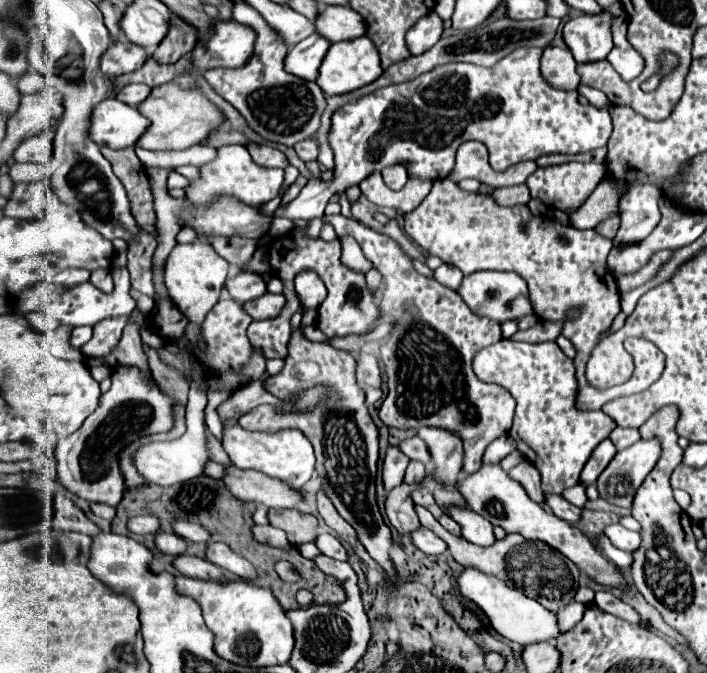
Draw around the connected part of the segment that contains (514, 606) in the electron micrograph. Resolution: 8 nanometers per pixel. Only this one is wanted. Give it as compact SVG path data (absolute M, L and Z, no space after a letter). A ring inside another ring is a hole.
M469 566L457 576L457 588L463 598L473 602L487 616L493 630L511 642L533 644L533 642L543 642L547 638L559 636L555 614L545 610L539 602L527 598L521 590L507 586L503 580L499 580L491 574L485 574L485 572Z

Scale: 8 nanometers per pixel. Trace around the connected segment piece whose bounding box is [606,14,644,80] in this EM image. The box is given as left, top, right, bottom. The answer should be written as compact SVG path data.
M624 14L613 19L611 29L614 48L606 59L625 80L633 80L633 78L637 78L641 74L644 68L644 60L634 48L627 44L628 23L628 16Z

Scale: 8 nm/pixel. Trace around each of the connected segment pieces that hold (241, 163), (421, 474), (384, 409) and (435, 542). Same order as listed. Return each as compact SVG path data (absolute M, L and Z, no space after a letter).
M231 144L231 146L221 146L217 150L217 158L201 166L201 178L191 182L191 186L187 188L187 198L199 208L211 206L215 196L233 196L245 206L261 206L277 196L281 182L283 182L283 170L263 168L251 160L245 146Z
M409 462L405 472L405 484L421 484L427 476L427 466L421 462Z
M325 216L327 222L333 224L337 236L353 236L365 258L371 260L373 268L381 272L385 290L379 300L379 310L381 316L391 316L393 318L393 330L385 344L381 346L381 360L385 364L385 374L387 374L387 386L389 394L381 404L379 418L383 420L385 426L389 428L441 428L447 430L463 440L463 472L473 474L481 468L483 464L483 454L485 448L499 438L501 434L507 434L515 416L515 400L513 396L497 384L487 384L481 382L473 370L471 370L471 360L477 354L477 350L499 342L501 336L501 324L483 316L477 316L475 312L469 310L465 300L451 288L439 284L433 278L425 278L413 270L413 264L409 256L401 250L401 246L389 238L383 236L371 228L367 228L361 222L353 222L345 216Z
M417 528L415 532L411 532L411 542L415 548L419 548L425 554L443 554L447 550L447 546L441 542L441 538L437 538L433 532L429 532L427 528Z

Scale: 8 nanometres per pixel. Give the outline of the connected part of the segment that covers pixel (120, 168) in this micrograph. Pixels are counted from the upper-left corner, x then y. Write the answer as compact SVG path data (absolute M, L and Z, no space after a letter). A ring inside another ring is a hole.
M101 148L101 154L111 162L115 176L127 190L127 198L131 202L131 212L137 224L157 238L157 218L153 210L153 190L145 166L137 158L133 148Z

